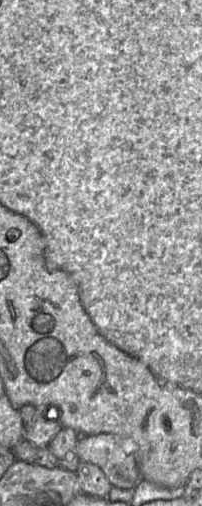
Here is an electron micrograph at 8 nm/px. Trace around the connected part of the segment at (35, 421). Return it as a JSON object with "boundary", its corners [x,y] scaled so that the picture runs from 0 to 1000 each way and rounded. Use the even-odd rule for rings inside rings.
{"boundary":[[[124,800],[99,810],[114,838],[114,866],[188,883],[243,883],[257,868],[312,846],[297,834],[297,814],[277,804]]]}

